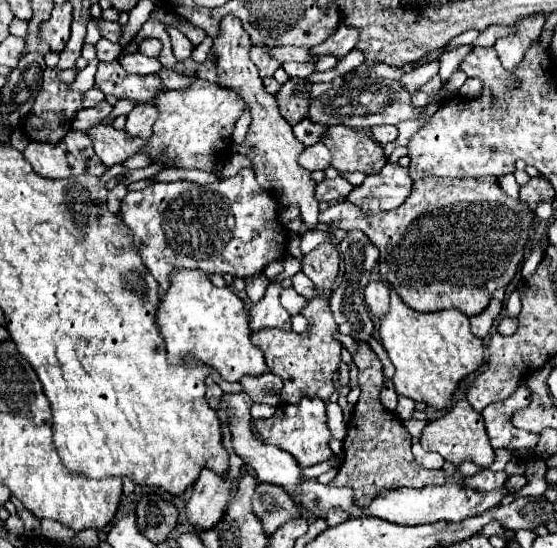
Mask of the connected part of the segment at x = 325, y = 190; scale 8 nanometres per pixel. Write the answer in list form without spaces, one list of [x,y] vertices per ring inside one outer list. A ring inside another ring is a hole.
[[[334,178],[334,180],[322,180],[316,186],[316,200],[318,202],[338,202],[344,200],[352,192],[352,184],[344,178]]]

